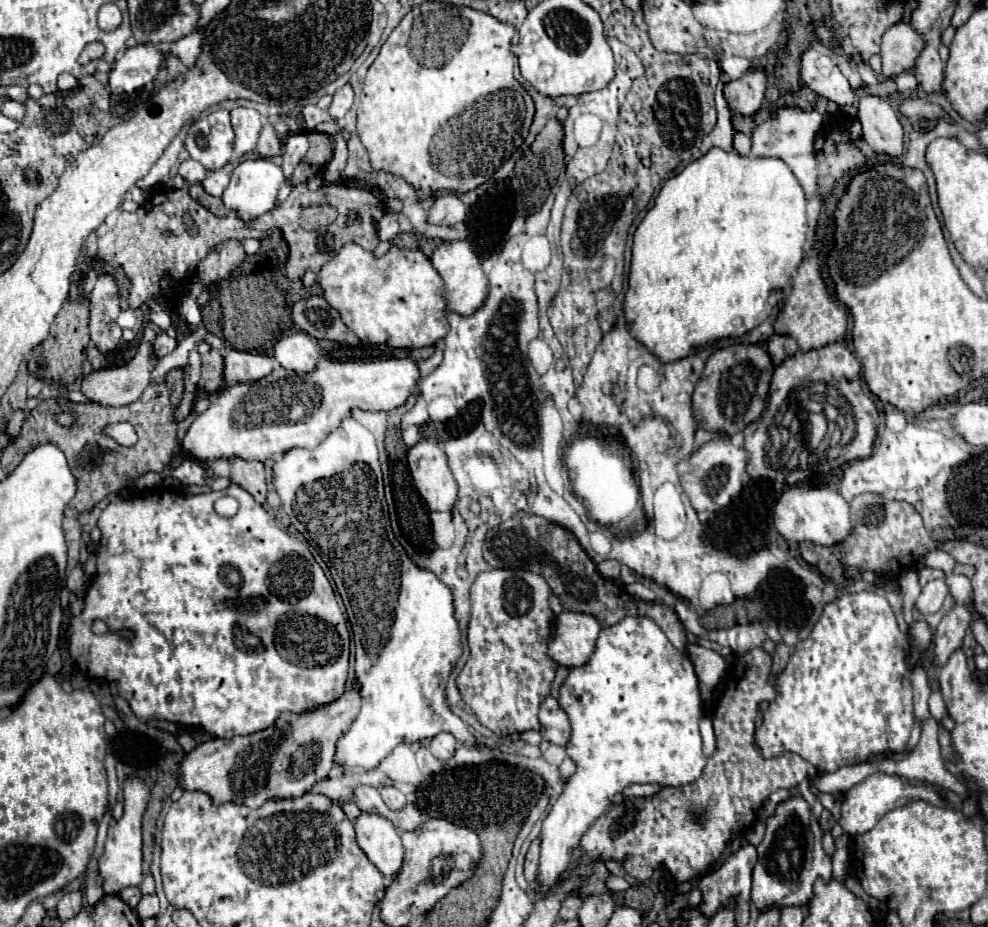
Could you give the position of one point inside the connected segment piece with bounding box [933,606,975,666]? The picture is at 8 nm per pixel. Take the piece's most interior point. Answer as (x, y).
(950, 633)

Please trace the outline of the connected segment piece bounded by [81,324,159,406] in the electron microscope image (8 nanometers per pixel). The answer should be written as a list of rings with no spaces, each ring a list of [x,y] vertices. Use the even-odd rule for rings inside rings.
[[[147,326],[145,328],[145,334],[143,334],[143,340],[141,340],[141,346],[139,346],[139,352],[135,354],[135,358],[131,362],[127,362],[125,366],[117,366],[117,368],[107,368],[107,370],[97,370],[89,376],[83,378],[81,382],[81,388],[83,388],[83,394],[91,400],[91,402],[97,402],[101,406],[125,406],[125,404],[131,404],[135,402],[143,390],[151,384],[151,370],[155,368],[155,364],[159,362],[157,356],[151,358],[153,354],[153,340],[155,336],[159,334],[159,330],[155,326]]]

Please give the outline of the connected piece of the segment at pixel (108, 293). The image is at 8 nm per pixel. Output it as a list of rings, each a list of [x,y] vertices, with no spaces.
[[[99,276],[95,288],[91,292],[91,314],[89,314],[89,328],[91,328],[91,342],[101,350],[113,350],[121,340],[121,328],[117,326],[119,296],[117,284],[111,276]]]

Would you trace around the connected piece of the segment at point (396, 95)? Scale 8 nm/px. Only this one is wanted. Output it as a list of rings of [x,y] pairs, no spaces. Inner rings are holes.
[[[425,2],[417,8],[413,8],[401,22],[399,26],[389,34],[389,38],[385,40],[385,44],[381,46],[379,56],[375,58],[375,62],[369,66],[367,76],[365,76],[365,84],[363,84],[363,92],[361,92],[361,102],[357,108],[357,132],[359,132],[359,140],[365,146],[365,150],[369,152],[369,160],[373,170],[385,170],[393,176],[403,178],[405,182],[409,182],[413,188],[417,190],[431,190],[435,192],[457,192],[457,194],[465,194],[475,190],[477,186],[481,186],[483,182],[487,182],[495,170],[523,144],[529,126],[533,122],[533,114],[535,114],[535,106],[531,96],[527,94],[527,90],[513,78],[513,54],[511,54],[511,38],[515,34],[513,26],[505,26],[503,22],[497,22],[493,16],[489,14],[481,14],[473,8],[465,8],[465,6],[453,6],[453,4],[441,4],[441,2]]]

